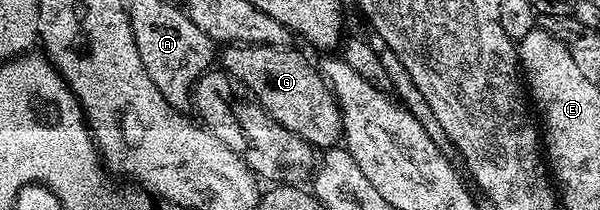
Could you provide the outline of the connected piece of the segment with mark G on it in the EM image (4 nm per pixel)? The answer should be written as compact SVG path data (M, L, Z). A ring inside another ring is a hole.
M235 44L224 49L225 53L220 53L219 64L224 71L228 72L230 77L234 81L242 80L251 91L254 92L256 101L269 113L270 116L273 116L280 122L283 126L287 126L287 130L291 130L295 134L299 134L302 138L308 141L309 144L312 144L316 149L319 150L328 150L338 143L343 136L343 123L341 120L341 107L337 102L337 97L334 95L333 89L330 87L329 81L325 79L321 74L321 69L316 63L312 64L307 57L304 56L301 52L296 52L296 47L290 46L287 48L272 48L266 44Z

